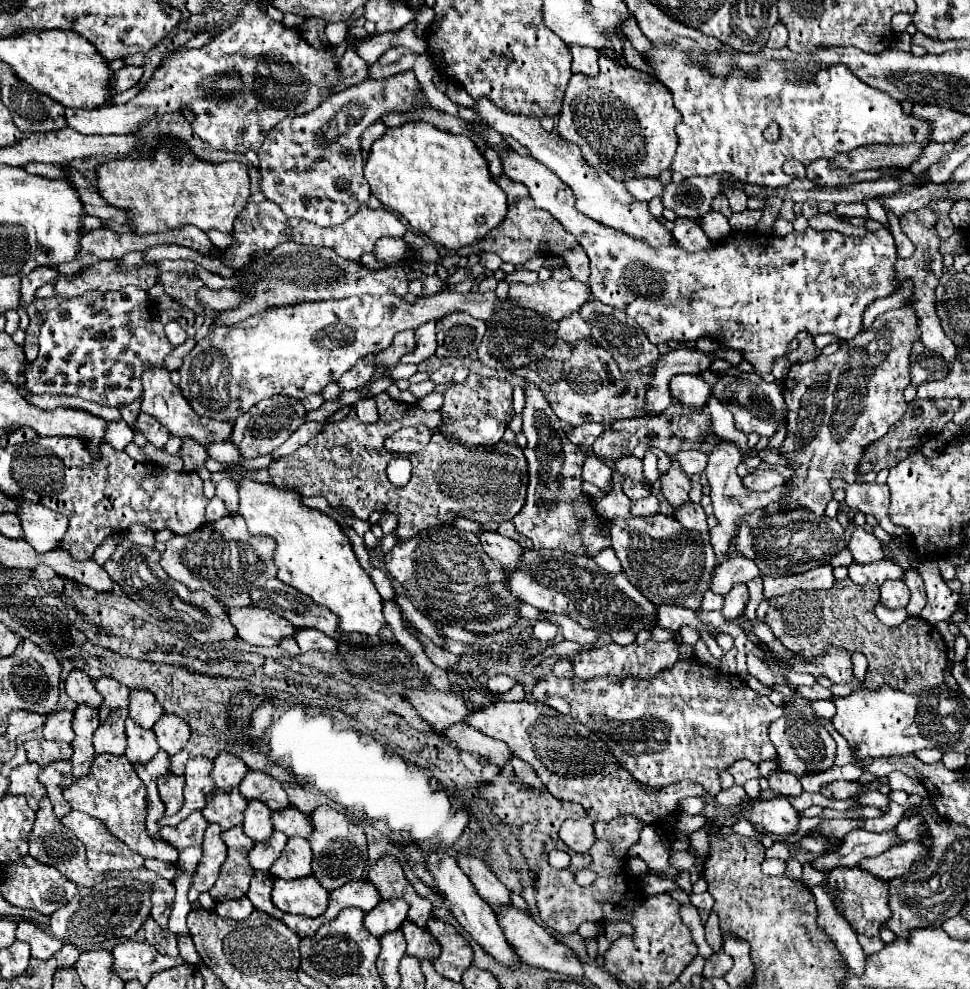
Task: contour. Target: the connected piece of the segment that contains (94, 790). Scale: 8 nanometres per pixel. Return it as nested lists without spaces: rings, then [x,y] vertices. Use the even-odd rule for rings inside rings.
[[[98,755],[94,759],[90,773],[76,779],[64,791],[64,799],[70,803],[72,809],[88,813],[88,815],[104,821],[104,825],[108,827],[108,831],[112,835],[120,837],[120,841],[124,841],[130,849],[136,849],[136,853],[140,853],[142,857],[152,857],[152,859],[172,863],[172,865],[177,862],[178,851],[172,845],[168,845],[166,841],[152,839],[146,831],[146,825],[144,825],[146,809],[148,809],[146,787],[142,783],[142,779],[136,775],[136,771],[132,769],[132,763],[128,763],[124,755],[122,757]]]

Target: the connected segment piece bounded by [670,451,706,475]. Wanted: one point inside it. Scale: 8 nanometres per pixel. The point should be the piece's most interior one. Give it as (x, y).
(686, 459)

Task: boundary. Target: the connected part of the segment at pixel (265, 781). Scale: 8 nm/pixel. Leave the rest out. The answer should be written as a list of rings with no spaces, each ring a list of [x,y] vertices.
[[[248,771],[248,775],[240,783],[240,793],[248,801],[250,799],[264,801],[272,811],[280,811],[290,805],[280,781],[266,775],[266,773],[260,773],[260,771]]]

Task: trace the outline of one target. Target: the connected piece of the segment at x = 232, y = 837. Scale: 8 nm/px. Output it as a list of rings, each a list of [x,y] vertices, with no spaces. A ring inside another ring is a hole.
[[[242,825],[222,831],[222,839],[228,845],[228,857],[220,869],[218,881],[210,889],[210,895],[216,903],[246,895],[250,877],[254,873],[254,869],[248,863],[248,851],[252,849],[254,841],[244,835]]]

